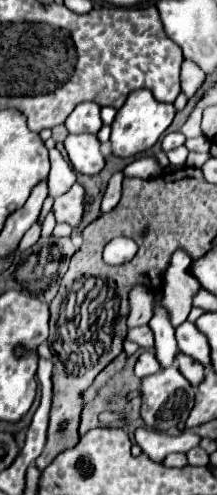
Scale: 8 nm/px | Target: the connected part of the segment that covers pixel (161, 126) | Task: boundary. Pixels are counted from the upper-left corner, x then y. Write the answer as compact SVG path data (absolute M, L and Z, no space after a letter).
M138 89L130 93L128 101L124 103L124 107L118 109L118 115L112 123L112 135L110 135L112 153L118 157L132 157L136 153L150 149L160 139L160 135L168 129L168 125L174 119L174 113L176 113L174 105L156 101L148 89Z

